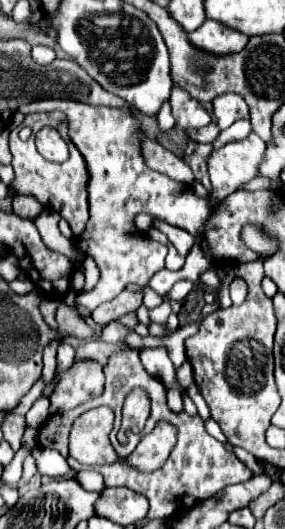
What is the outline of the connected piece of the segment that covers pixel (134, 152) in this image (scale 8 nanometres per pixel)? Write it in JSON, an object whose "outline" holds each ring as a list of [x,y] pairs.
{"outline":[[[38,99],[29,102],[28,105],[22,104],[18,112],[23,114],[38,113],[38,111],[62,111],[68,119],[68,137],[72,139],[72,143],[78,147],[78,151],[84,155],[88,171],[90,171],[90,183],[88,183],[88,201],[90,201],[90,221],[84,229],[84,233],[80,235],[80,239],[76,239],[76,247],[80,253],[92,257],[100,269],[100,279],[96,287],[89,292],[82,292],[78,295],[76,302],[78,307],[93,311],[100,303],[114,299],[120,291],[124,291],[128,285],[138,285],[138,287],[146,287],[150,277],[154,273],[158,273],[160,269],[164,269],[164,257],[168,253],[168,247],[156,243],[154,239],[150,239],[148,235],[140,233],[134,225],[134,217],[138,213],[150,213],[150,215],[163,219],[172,226],[185,229],[192,235],[200,235],[202,233],[202,223],[206,219],[206,215],[210,215],[212,207],[208,203],[208,199],[198,197],[190,185],[180,183],[170,179],[164,173],[158,173],[154,169],[150,169],[142,157],[142,121],[130,111],[122,109],[122,107],[104,107],[104,105],[88,105],[82,101],[74,101],[74,99]]]}

